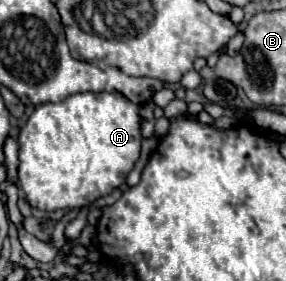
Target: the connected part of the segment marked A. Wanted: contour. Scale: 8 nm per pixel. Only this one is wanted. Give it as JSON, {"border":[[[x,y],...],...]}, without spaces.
{"border":[[[82,92],[64,102],[38,104],[18,136],[18,184],[38,210],[72,210],[96,202],[126,182],[140,146],[138,106],[118,92]]]}

